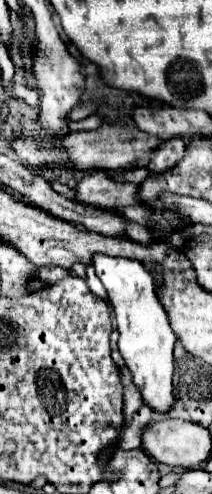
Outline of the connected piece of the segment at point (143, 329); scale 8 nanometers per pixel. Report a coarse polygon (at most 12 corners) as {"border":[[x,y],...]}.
{"border":[[92,257],[118,349],[158,413],[172,407],[176,335],[136,259]]}

